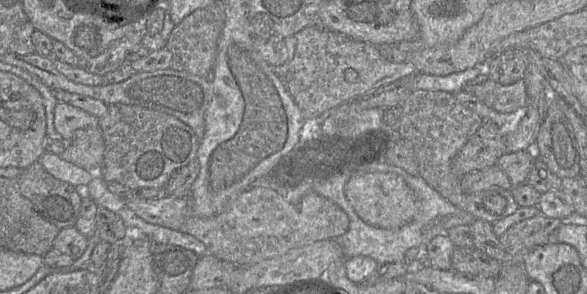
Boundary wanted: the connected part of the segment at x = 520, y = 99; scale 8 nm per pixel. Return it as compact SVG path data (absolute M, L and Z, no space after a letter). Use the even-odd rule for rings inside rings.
M479 75L467 82L463 89L497 113L520 113L528 104L524 79L501 85L488 75Z

